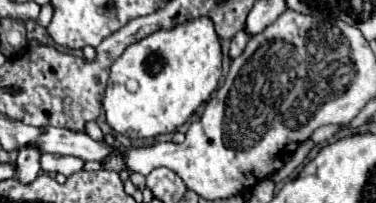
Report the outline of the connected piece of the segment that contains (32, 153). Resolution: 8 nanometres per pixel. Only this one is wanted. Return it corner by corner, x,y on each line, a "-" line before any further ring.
22,146
16,160
16,178
20,182
32,182
40,172
40,156
42,152
36,146

